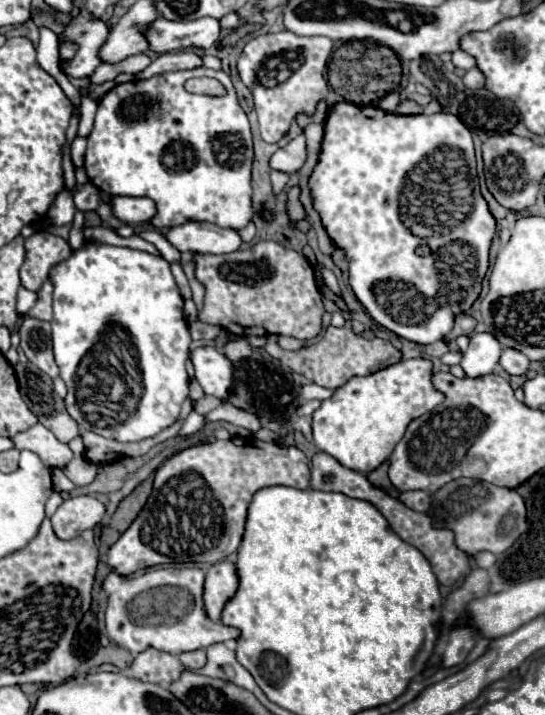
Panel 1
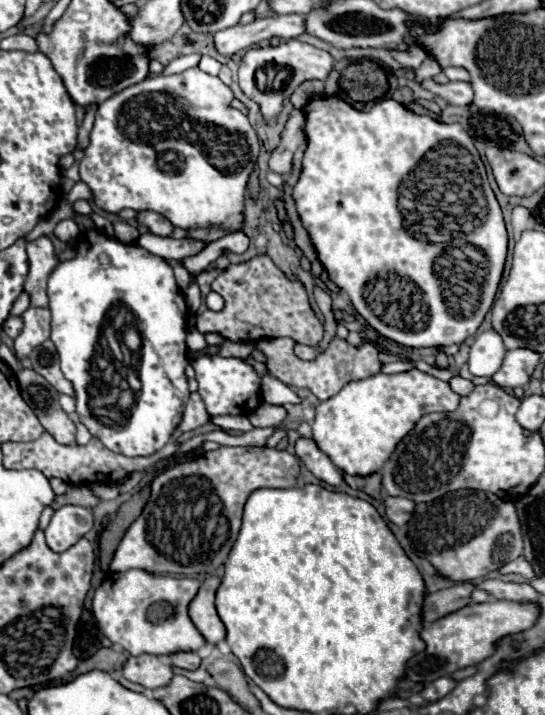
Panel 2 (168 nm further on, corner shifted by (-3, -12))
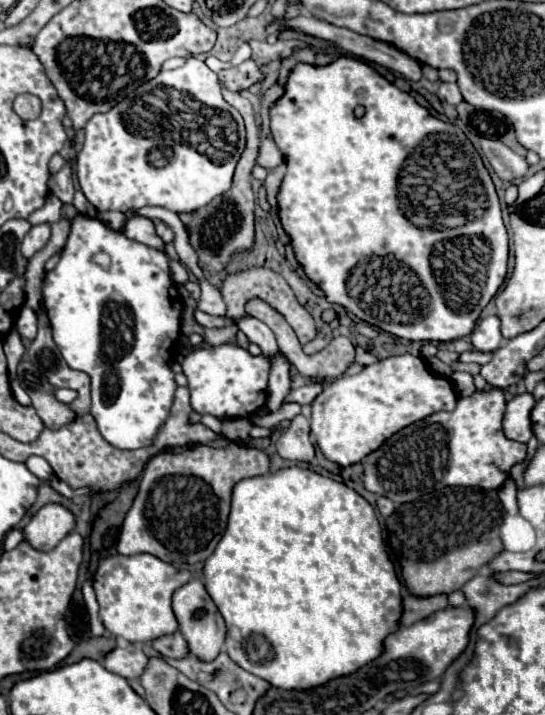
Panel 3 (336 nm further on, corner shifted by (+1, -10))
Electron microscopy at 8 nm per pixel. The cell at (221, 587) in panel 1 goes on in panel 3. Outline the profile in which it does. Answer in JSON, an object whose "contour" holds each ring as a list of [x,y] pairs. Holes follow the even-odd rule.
{"contour":[[[190,580],[184,586],[180,586],[172,596],[172,610],[180,624],[180,632],[186,638],[188,652],[194,654],[202,662],[212,662],[220,654],[220,648],[224,644],[226,624],[224,624],[222,614],[216,610],[216,604],[208,596],[202,580]]]}

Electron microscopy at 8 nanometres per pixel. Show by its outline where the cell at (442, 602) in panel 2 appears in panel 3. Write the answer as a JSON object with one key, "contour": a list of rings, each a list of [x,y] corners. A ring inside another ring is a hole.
{"contour":[[[410,594],[402,596],[402,618],[400,618],[400,628],[410,626],[438,610],[448,608],[448,600],[446,594],[438,594],[438,596],[428,596],[428,598],[414,598]]]}

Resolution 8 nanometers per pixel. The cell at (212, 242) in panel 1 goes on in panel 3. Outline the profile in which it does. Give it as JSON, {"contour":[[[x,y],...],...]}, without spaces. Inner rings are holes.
{"contour":[[[130,214],[122,226],[124,234],[130,238],[130,240],[136,240],[136,242],[142,242],[146,246],[152,246],[156,250],[164,250],[164,244],[162,240],[158,238],[158,234],[154,232],[154,222],[146,216],[138,216],[138,214]]]}

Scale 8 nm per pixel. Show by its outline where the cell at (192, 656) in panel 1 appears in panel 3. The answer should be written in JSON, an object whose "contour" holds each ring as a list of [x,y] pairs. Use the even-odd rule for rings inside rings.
{"contour":[[[172,632],[166,636],[160,636],[152,642],[152,646],[164,656],[164,658],[182,658],[188,654],[188,646],[186,640],[182,636],[182,632]]]}

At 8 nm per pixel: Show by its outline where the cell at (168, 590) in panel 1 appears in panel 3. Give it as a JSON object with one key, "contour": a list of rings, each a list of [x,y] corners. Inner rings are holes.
{"contour":[[[152,554],[106,556],[98,562],[92,582],[100,604],[100,618],[114,636],[120,636],[132,644],[144,644],[158,636],[172,634],[178,630],[178,622],[170,606],[172,594],[190,578],[188,570],[176,568]]]}

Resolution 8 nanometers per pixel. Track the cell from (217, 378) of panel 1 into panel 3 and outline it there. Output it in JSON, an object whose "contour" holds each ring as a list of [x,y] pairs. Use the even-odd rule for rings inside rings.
{"contour":[[[236,344],[192,348],[182,360],[182,372],[188,378],[192,408],[198,414],[212,414],[220,420],[250,418],[254,412],[266,406],[270,366],[272,362],[268,356],[252,356],[246,348]]]}

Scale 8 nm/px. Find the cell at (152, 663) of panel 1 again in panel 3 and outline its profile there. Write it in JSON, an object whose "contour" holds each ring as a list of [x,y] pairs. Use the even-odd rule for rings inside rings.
{"contour":[[[128,644],[126,648],[116,646],[112,652],[104,656],[102,664],[106,670],[122,678],[138,678],[148,664],[148,656],[142,652],[138,644]]]}

